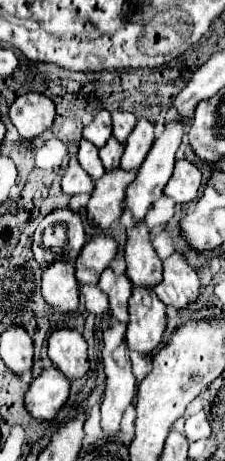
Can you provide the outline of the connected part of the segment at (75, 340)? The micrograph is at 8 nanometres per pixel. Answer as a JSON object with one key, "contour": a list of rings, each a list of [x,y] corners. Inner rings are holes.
{"contour":[[[57,329],[49,337],[49,359],[69,379],[83,377],[89,369],[87,343],[75,329]]]}

